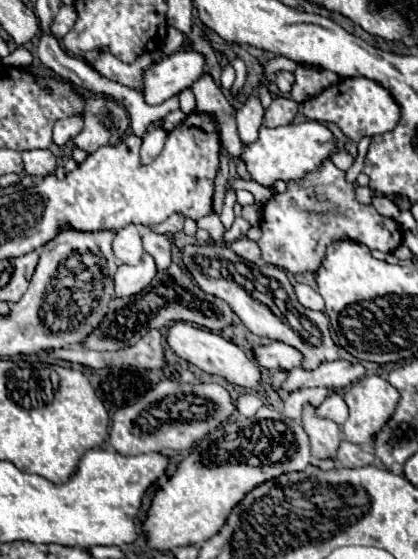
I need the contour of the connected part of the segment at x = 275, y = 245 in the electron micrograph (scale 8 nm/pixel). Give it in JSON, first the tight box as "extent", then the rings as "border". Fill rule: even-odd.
{"extent":[258,158,402,274],"border":[[[326,158],[326,162],[322,162],[314,174],[306,174],[306,178],[298,182],[288,182],[286,192],[274,194],[266,206],[262,206],[260,230],[262,236],[258,240],[258,246],[262,250],[264,262],[280,266],[292,274],[316,272],[326,246],[342,238],[362,242],[370,250],[380,252],[394,252],[402,244],[398,222],[380,216],[372,204],[360,204],[354,194],[354,184],[346,180],[346,172],[338,170],[330,158]],[[296,202],[312,204],[300,210]]]}

